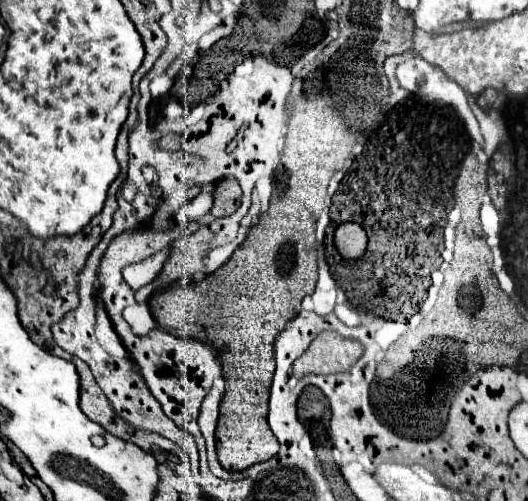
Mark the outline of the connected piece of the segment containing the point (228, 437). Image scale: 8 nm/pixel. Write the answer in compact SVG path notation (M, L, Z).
M220 406L216 450L226 470L244 470L272 458L278 452L278 440L268 426L268 406Z

